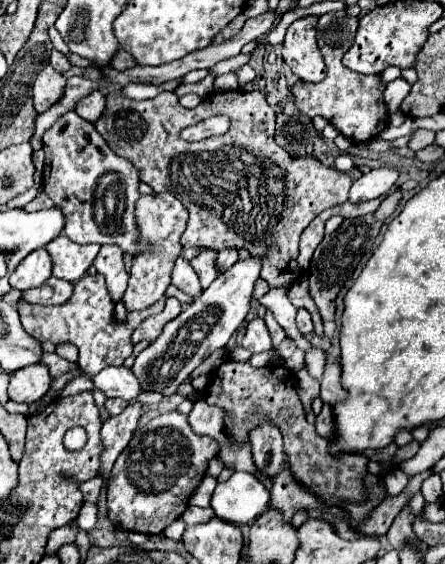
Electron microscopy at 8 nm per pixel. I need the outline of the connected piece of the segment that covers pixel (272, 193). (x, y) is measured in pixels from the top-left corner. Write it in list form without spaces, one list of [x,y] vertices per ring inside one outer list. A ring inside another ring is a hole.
[[[113,91],[107,95],[107,109],[95,123],[95,129],[119,157],[131,161],[139,169],[143,183],[151,185],[153,191],[173,193],[187,207],[189,225],[181,235],[183,247],[209,247],[215,251],[221,247],[247,249],[251,257],[261,261],[261,277],[269,283],[269,289],[291,289],[293,281],[301,275],[301,269],[291,269],[299,255],[301,233],[321,211],[349,199],[351,177],[347,173],[335,171],[313,157],[291,157],[275,143],[275,113],[259,91],[211,93],[191,111],[179,105],[175,93],[161,93],[155,99],[133,101],[121,91]],[[213,115],[227,115],[231,119],[229,133],[199,143],[187,143],[179,137],[181,129]]]

